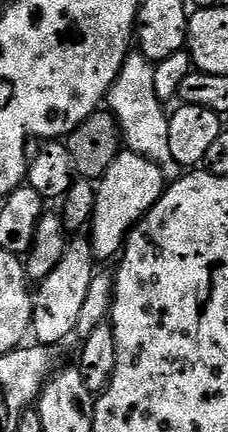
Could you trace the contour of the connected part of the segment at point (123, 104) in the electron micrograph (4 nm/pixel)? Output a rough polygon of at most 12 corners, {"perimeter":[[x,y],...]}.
{"perimeter":[[130,53],[107,107],[121,142],[166,181],[171,157],[169,115],[155,93],[155,64]]}

